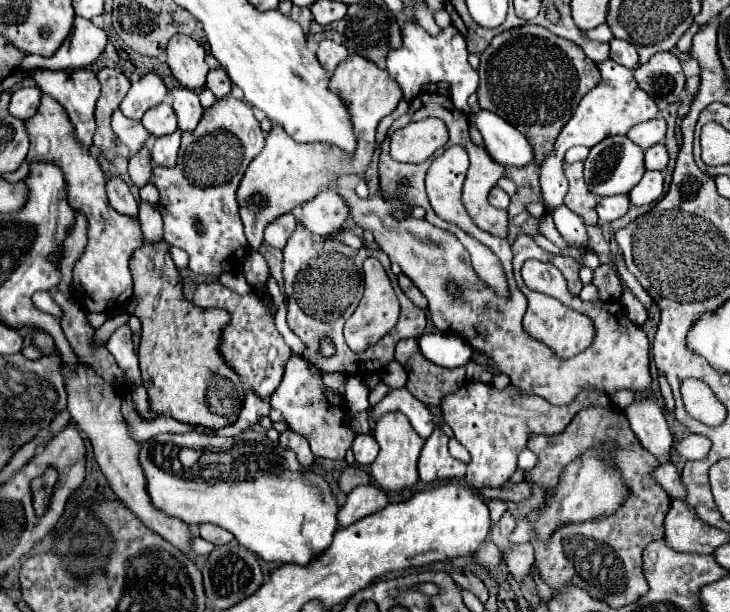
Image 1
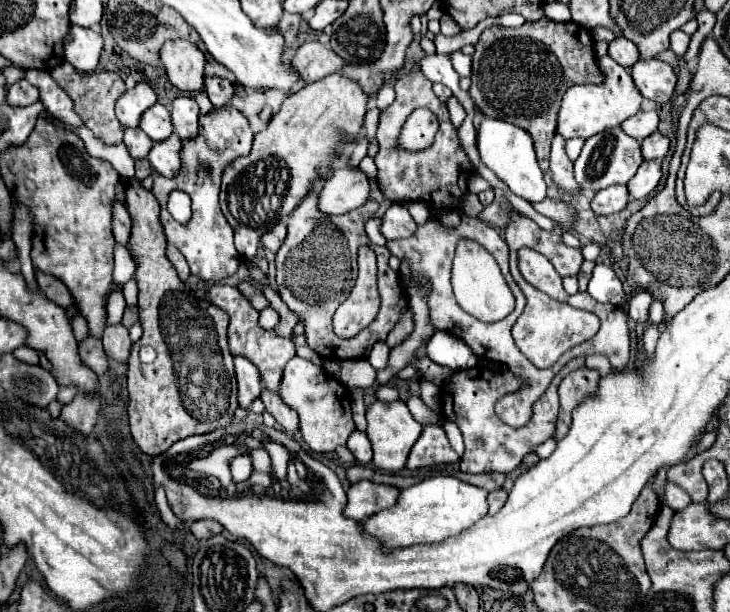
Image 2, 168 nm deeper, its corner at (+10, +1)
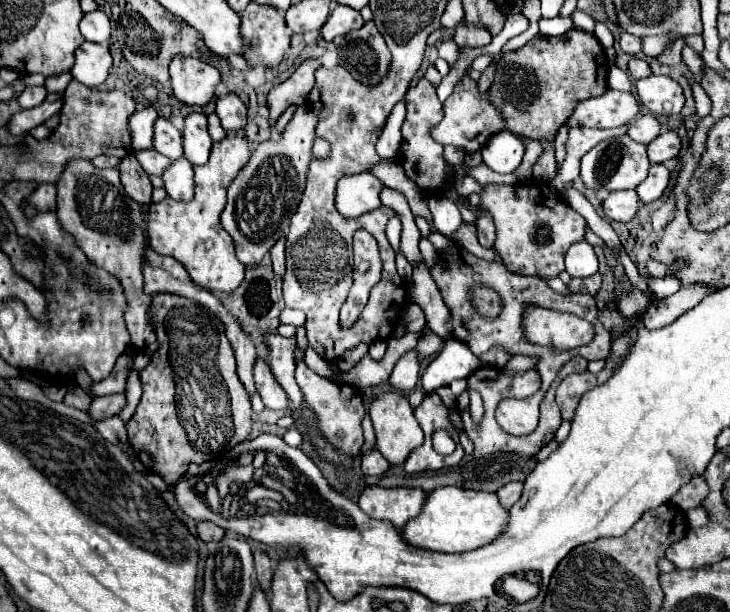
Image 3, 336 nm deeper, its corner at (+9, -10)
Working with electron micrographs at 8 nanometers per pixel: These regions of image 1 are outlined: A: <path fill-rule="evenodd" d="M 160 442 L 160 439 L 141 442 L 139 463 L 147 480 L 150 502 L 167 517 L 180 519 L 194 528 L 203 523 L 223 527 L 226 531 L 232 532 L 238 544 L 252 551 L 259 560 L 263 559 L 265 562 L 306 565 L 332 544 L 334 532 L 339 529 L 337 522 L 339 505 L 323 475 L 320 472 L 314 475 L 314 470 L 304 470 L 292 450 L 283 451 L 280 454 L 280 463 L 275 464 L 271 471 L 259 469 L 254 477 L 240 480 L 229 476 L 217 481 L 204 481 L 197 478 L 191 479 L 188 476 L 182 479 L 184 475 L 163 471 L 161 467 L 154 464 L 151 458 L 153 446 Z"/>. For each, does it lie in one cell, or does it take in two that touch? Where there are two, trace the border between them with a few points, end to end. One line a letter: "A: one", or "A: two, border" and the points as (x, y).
A: one

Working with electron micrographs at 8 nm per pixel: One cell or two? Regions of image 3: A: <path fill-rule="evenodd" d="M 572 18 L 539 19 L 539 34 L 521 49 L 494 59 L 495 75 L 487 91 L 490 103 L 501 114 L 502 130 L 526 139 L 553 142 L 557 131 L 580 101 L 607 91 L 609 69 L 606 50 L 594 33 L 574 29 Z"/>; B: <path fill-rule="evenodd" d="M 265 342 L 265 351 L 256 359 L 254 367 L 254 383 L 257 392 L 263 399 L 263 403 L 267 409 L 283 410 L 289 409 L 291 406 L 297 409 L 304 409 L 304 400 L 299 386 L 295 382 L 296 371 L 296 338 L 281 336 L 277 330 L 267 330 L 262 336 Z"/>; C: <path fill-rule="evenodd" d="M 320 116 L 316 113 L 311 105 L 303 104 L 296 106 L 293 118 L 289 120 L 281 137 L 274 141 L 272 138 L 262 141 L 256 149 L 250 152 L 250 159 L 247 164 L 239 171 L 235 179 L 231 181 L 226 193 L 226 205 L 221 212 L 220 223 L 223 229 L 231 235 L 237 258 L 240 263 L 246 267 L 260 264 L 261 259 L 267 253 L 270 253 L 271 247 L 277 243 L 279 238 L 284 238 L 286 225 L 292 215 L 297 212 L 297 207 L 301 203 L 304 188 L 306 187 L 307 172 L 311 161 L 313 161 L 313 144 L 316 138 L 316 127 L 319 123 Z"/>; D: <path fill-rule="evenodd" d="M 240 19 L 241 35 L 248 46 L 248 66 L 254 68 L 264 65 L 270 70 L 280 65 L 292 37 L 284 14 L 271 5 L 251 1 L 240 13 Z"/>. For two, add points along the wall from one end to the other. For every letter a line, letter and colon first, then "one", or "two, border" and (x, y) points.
A: two, border (573, 28), (556, 36), (539, 34)
B: two, border (261, 356), (274, 381), (285, 393), (291, 405)
C: one
D: one

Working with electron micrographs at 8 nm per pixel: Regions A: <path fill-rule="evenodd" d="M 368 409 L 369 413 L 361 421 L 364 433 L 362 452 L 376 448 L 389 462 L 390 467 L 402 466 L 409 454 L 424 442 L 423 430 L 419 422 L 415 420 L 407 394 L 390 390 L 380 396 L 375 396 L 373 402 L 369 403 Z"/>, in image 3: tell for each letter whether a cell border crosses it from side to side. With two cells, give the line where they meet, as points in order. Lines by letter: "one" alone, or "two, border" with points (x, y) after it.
A: two, border (368, 414), (374, 430), (374, 445), (376, 447)

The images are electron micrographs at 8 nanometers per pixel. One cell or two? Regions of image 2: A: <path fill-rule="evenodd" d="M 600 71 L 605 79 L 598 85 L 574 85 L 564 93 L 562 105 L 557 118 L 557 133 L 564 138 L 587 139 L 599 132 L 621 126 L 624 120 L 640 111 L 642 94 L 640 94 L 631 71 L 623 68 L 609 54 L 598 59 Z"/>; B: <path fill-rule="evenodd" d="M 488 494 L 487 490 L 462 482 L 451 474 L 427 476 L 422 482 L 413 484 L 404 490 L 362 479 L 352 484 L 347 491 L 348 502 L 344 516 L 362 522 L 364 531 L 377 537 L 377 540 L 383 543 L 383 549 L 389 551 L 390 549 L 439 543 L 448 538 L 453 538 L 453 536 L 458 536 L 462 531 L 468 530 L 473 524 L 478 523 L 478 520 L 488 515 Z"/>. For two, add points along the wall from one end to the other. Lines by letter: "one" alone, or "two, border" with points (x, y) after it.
A: one
B: two, border (401, 490), (397, 500), (391, 506), (370, 515), (362, 522)

